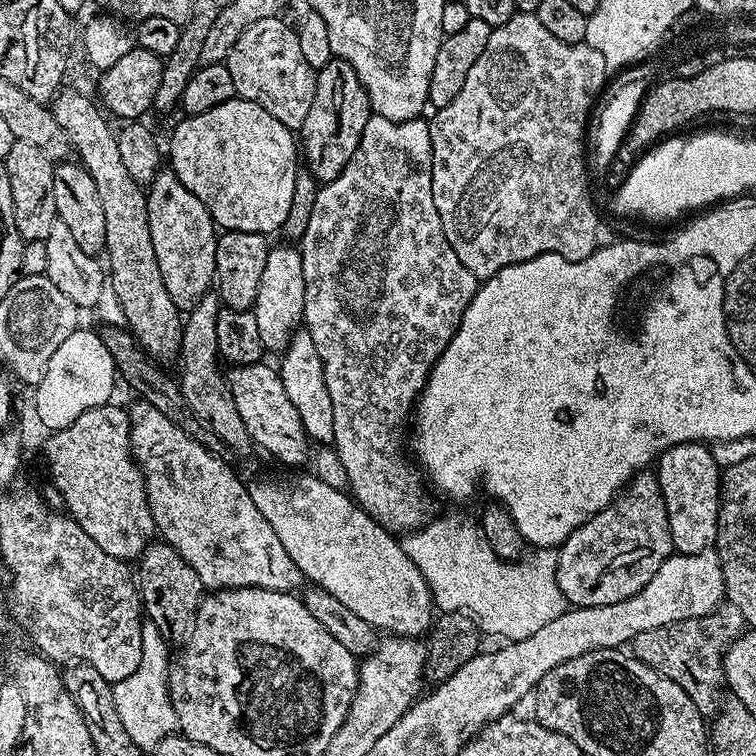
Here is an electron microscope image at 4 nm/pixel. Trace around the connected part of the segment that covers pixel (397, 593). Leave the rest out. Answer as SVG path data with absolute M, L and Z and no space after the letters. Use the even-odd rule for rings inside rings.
M304 470L297 472L297 476L249 479L247 486L254 506L270 522L305 581L334 594L338 602L358 614L358 618L366 618L381 633L423 637L434 624L432 590L418 566L405 554L403 543L364 511L347 491L326 486Z

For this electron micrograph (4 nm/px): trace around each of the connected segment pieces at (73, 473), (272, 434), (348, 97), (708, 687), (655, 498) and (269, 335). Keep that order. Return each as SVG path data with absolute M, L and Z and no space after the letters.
M116 402L91 408L78 414L70 426L51 433L47 438L44 456L48 459L48 472L52 475L50 484L58 490L67 515L75 524L82 526L82 530L86 530L86 534L90 534L90 538L94 538L94 542L106 550L106 554L114 554L114 558L125 562L135 561L153 543L157 530L150 514L144 476L132 459L127 411L123 407L120 409Z
M267 362L238 364L231 371L227 373L230 394L234 394L234 406L238 406L238 418L242 418L242 426L246 426L253 445L257 449L265 448L274 459L281 460L284 464L307 465L310 460L310 441L302 426L302 418L298 418L298 410L294 410L294 405L290 403L290 398L286 395L286 386L282 386L279 371L273 365L271 368Z
M332 59L325 68L319 69L316 74L316 89L314 90L314 103L306 113L306 122L298 129L298 144L302 149L302 160L306 163L307 171L321 185L329 184L342 170L346 170L346 162L358 150L358 142L362 142L362 130L366 130L366 122L370 115L368 95L358 82L358 74L354 74L354 66L345 60Z
M722 602L713 612L699 616L697 620L683 620L670 626L658 626L654 630L642 630L642 634L632 640L630 652L658 674L678 682L678 686L690 694L701 714L712 718L719 712L722 703L720 687L723 689L726 684L724 654L745 628L742 610Z
M640 470L625 484L619 496L617 496L612 503L606 505L598 514L594 514L594 518L590 518L582 526L578 526L578 530L574 530L574 534L567 536L567 538L564 539L564 543L559 545L556 558L558 590L562 590L564 599L569 605L578 608L610 606L610 602L622 602L622 598L630 598L634 594L638 594L638 590L642 590L642 586L646 586L646 582L650 582L650 578L654 578L654 574L658 574L658 566L662 566L662 562L666 562L669 556L673 555L673 552L672 539L670 538L670 522L666 514L666 502L662 498L660 484L656 481L656 473L652 470Z
M284 246L288 248L269 247L266 254L266 270L262 270L262 279L258 281L258 298L256 305L250 310L254 318L258 318L258 334L262 338L262 346L269 353L283 353L292 340L292 333L301 327L304 318L304 299L306 298L306 282L302 278L302 254L299 247Z

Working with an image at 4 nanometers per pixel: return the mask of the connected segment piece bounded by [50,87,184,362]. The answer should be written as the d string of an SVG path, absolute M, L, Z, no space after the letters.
M67 88L57 92L50 101L52 117L58 126L62 126L75 155L76 152L80 155L77 156L79 163L88 169L90 178L94 178L94 186L98 186L98 198L102 198L102 210L106 210L106 272L121 302L127 331L153 361L175 361L180 355L184 333L182 310L174 298L170 298L170 290L166 290L166 282L162 282L162 270L158 270L154 242L150 242L145 189L134 182L126 166L122 166L122 154L118 154L116 132L108 125L109 117L94 100L92 102L82 93Z

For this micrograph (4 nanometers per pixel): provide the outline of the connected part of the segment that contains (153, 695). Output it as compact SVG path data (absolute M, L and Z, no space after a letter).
M145 622L142 626L142 662L138 662L138 670L112 685L118 715L127 733L143 750L155 748L180 727L178 714L168 693L168 644L169 641L158 630L158 626Z

